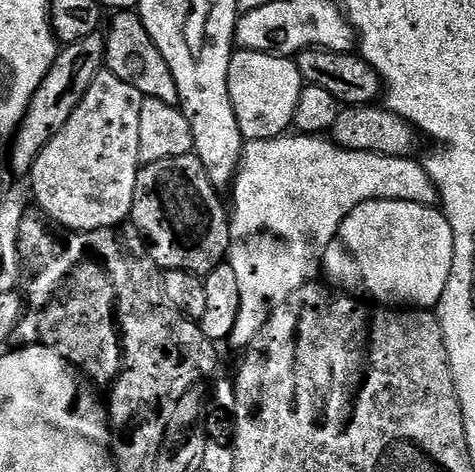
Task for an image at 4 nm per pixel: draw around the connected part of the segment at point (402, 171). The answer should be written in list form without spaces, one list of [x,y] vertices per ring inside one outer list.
[[[294,133],[293,138],[282,136],[279,138],[268,138],[266,142],[246,141],[241,151],[241,162],[237,166],[237,176],[231,183],[233,190],[233,206],[231,202],[231,217],[229,219],[229,252],[227,255],[227,264],[235,268],[235,277],[239,282],[239,316],[235,319],[235,328],[231,328],[231,336],[227,339],[228,345],[233,345],[237,352],[244,351],[246,346],[250,346],[255,340],[255,336],[267,324],[271,312],[291,292],[299,288],[310,285],[314,281],[316,274],[320,275],[323,270],[323,259],[331,240],[339,232],[343,220],[359,204],[364,202],[374,202],[375,200],[403,200],[404,202],[414,202],[424,206],[433,206],[438,201],[437,189],[435,184],[429,179],[428,172],[425,171],[424,165],[419,162],[413,162],[412,157],[396,158],[386,154],[376,154],[375,152],[363,152],[362,150],[344,150],[336,142],[325,136],[310,136],[308,134]]]

